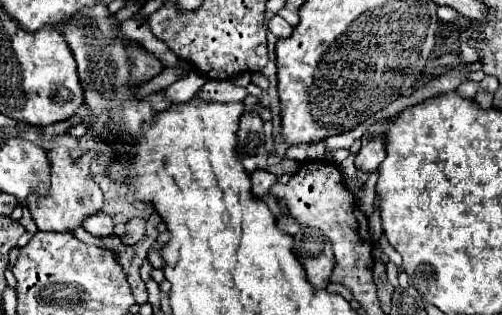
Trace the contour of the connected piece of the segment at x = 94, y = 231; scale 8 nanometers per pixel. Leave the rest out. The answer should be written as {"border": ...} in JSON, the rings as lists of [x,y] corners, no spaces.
{"border":[[[104,212],[94,214],[94,218],[86,218],[84,224],[82,224],[82,228],[88,230],[96,238],[106,238],[106,236],[112,236],[114,234],[112,218],[108,214],[104,214]]]}

